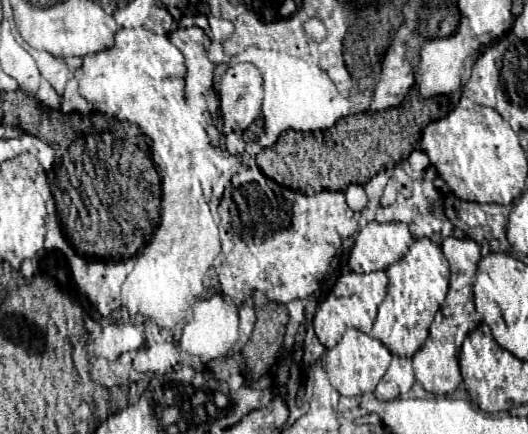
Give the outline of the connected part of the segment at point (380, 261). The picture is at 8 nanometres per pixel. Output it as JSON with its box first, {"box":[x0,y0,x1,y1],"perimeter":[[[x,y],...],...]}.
{"box":[349,221,413,273],"perimeter":[[[371,221],[357,233],[349,257],[349,267],[355,273],[387,269],[405,255],[411,241],[413,237],[405,223]]]}

